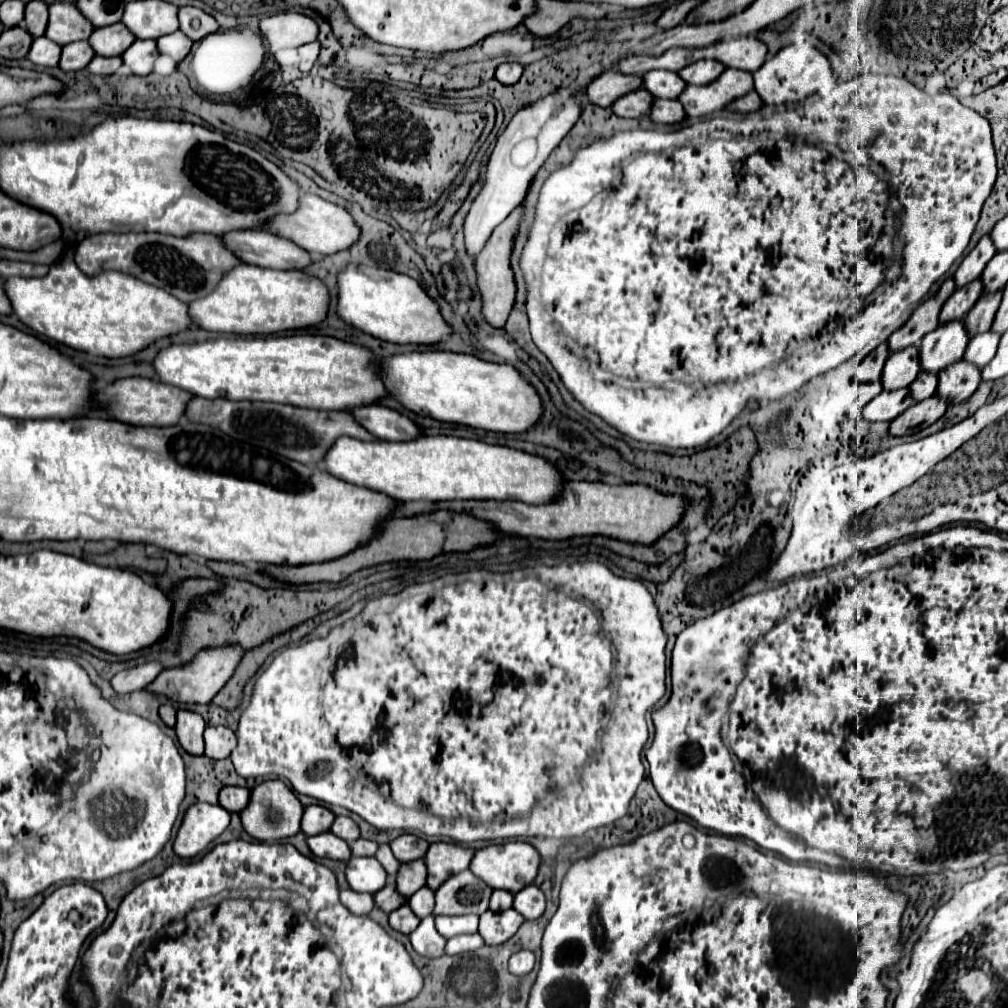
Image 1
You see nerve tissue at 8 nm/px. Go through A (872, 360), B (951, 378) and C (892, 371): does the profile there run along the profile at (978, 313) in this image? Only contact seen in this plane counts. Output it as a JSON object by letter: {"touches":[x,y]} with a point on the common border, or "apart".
{"A":"apart","B":"apart","C":"apart"}

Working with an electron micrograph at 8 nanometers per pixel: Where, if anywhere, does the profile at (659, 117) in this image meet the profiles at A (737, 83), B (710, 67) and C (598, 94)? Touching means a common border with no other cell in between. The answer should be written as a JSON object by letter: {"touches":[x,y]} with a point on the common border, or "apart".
{"A":{"touches":[682,107]},"B":"apart","C":"apart"}

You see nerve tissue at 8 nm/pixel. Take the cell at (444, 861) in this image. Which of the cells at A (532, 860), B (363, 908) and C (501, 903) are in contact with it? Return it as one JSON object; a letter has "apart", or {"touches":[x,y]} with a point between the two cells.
{"A":{"touches":[472,858]},"B":"apart","C":"apart"}

